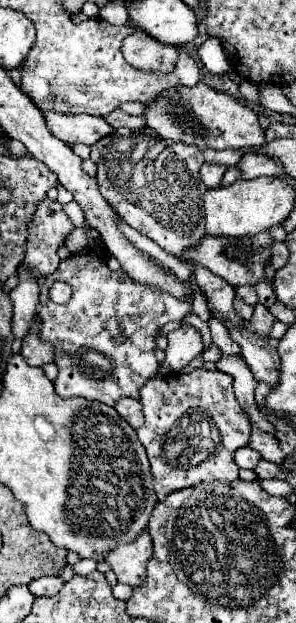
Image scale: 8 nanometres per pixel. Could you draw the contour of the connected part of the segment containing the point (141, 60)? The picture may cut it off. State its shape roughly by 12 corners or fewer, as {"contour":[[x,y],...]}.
{"contour":[[138,28],[124,38],[126,62],[140,72],[170,74],[176,48]]}

